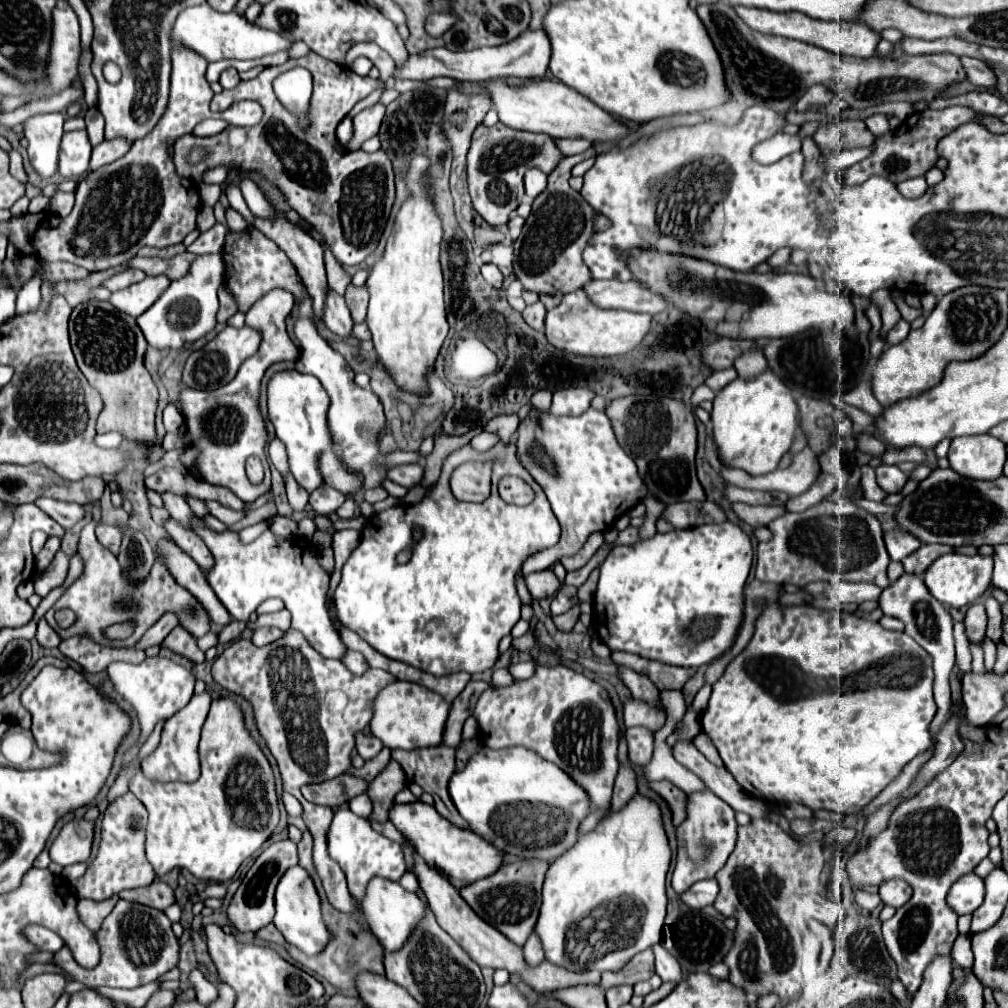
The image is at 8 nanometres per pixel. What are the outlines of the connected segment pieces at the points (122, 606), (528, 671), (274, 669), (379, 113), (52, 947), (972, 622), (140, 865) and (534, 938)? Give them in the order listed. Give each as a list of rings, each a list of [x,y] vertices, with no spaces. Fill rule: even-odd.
[[[89,522],[81,530],[79,550],[77,550],[77,554],[83,560],[81,576],[63,592],[63,596],[45,614],[45,620],[61,636],[61,640],[67,640],[71,636],[89,636],[89,638],[93,638],[93,642],[99,642],[101,646],[133,646],[143,636],[143,632],[147,628],[151,628],[151,624],[155,624],[155,620],[159,620],[159,616],[163,616],[167,612],[175,612],[175,616],[179,616],[179,626],[187,628],[187,632],[191,632],[195,638],[201,638],[211,630],[211,618],[207,616],[207,610],[195,600],[195,596],[191,596],[191,592],[187,592],[185,588],[179,588],[175,578],[169,574],[169,570],[161,562],[155,562],[155,566],[145,582],[141,582],[139,586],[131,586],[123,578],[123,572],[121,572],[121,566],[119,566],[115,554],[111,554],[107,548],[103,548],[99,544],[99,540],[95,538],[95,526],[97,526],[97,522]],[[61,608],[71,608],[77,614],[75,626],[71,626],[67,630],[57,626],[53,614]],[[127,620],[137,622],[135,632],[127,640],[107,640],[101,634],[101,630],[105,626],[111,626],[117,622],[127,622]]]
[[[517,662],[517,664],[509,664],[507,670],[509,670],[509,674],[511,674],[515,680],[523,680],[523,678],[533,676],[533,672],[535,672],[535,662]]]
[[[287,630],[279,640],[257,648],[251,640],[235,640],[213,662],[213,680],[243,696],[253,706],[253,720],[267,742],[269,752],[277,760],[283,790],[293,794],[303,806],[303,822],[313,834],[313,866],[321,878],[327,900],[341,912],[351,912],[351,894],[341,866],[327,856],[327,828],[333,820],[333,808],[307,802],[301,794],[303,784],[325,782],[341,776],[351,766],[351,750],[355,734],[371,720],[371,700],[393,678],[385,670],[369,668],[363,676],[353,676],[343,668],[341,660],[323,658],[301,632]]]
[[[377,102],[375,106],[369,106],[365,110],[361,110],[355,118],[353,118],[353,126],[355,126],[355,132],[357,136],[353,136],[351,144],[349,144],[349,150],[359,150],[361,144],[375,136],[379,132],[379,126],[381,126],[381,120],[385,116],[385,106],[381,102]]]
[[[31,926],[27,928],[27,932],[23,932],[23,936],[27,936],[27,940],[31,940],[31,944],[39,944],[39,950],[47,950],[47,952],[57,952],[63,946],[63,940],[53,934],[47,928],[39,928],[39,926]]]
[[[981,602],[969,606],[965,616],[965,628],[967,628],[967,638],[971,644],[983,644],[985,630],[987,630],[987,614]]]
[[[127,792],[107,806],[101,820],[101,842],[93,860],[87,862],[87,870],[81,878],[71,882],[71,890],[77,898],[107,900],[127,888],[149,886],[155,880],[155,872],[145,858],[145,828],[147,828],[147,808],[143,802]]]
[[[531,932],[531,936],[527,938],[527,942],[523,944],[523,952],[525,952],[525,960],[529,964],[539,964],[545,956],[543,956],[543,948],[539,944],[539,936],[535,932]]]

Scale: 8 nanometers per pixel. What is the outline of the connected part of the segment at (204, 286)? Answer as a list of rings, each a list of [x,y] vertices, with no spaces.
[[[221,254],[198,255],[191,264],[187,276],[173,280],[171,286],[161,294],[161,298],[145,310],[137,324],[145,334],[145,340],[149,346],[157,350],[169,350],[169,348],[181,348],[187,342],[195,342],[209,334],[217,320],[215,314],[219,310],[217,290],[223,284],[225,278],[225,264]]]

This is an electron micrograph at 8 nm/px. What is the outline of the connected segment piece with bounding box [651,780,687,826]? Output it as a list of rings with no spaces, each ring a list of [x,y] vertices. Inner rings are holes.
[[[669,780],[651,782],[651,788],[657,790],[669,802],[669,806],[673,810],[673,824],[679,826],[687,818],[687,794],[683,790],[679,790],[675,784],[671,784]]]

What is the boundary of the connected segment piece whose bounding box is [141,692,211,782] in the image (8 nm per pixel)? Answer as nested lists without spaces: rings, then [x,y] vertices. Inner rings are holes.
[[[209,692],[195,694],[185,708],[175,712],[175,716],[171,716],[165,722],[159,746],[155,748],[153,754],[149,754],[141,762],[143,776],[149,776],[149,780],[157,780],[157,782],[177,782],[177,780],[179,782],[195,782],[199,778],[197,744],[199,744],[201,726],[203,726],[205,718],[207,718],[209,706],[211,706],[211,694]]]

